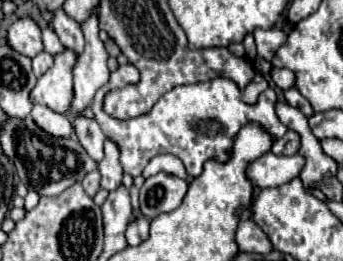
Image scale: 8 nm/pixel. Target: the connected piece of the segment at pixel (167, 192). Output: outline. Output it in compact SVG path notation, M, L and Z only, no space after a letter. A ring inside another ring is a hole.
M159 172L147 178L141 186L141 196L139 196L143 216L153 220L163 212L175 210L181 204L185 192L187 192L187 182L173 174Z

